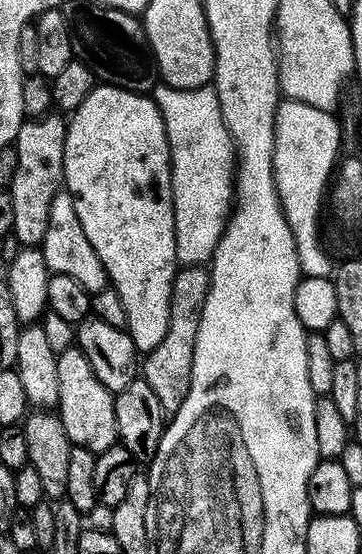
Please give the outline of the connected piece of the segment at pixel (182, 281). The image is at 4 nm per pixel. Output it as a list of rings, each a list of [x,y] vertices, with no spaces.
[[[204,266],[181,267],[178,270],[171,289],[171,321],[167,325],[167,337],[163,337],[163,341],[159,341],[159,345],[155,345],[155,349],[143,359],[143,377],[147,385],[151,385],[155,397],[159,397],[159,405],[169,417],[177,412],[179,405],[183,405],[189,392],[195,337],[208,292],[209,272]]]

